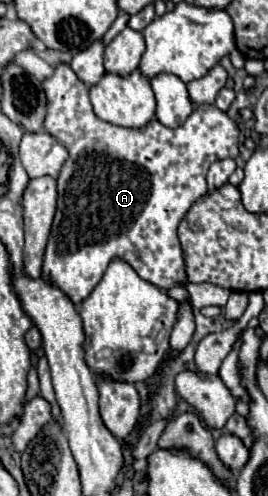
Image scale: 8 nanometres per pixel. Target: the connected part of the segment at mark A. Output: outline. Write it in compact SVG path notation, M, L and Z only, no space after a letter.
M60 64L56 66L54 74L50 78L46 78L42 82L44 86L44 92L46 92L46 98L48 98L48 104L46 104L46 120L44 120L44 126L46 126L46 132L50 136L54 136L60 144L64 144L70 152L68 160L64 162L62 166L62 172L60 176L56 178L58 182L58 210L56 210L56 216L54 216L54 224L52 224L52 232L50 232L50 238L48 238L48 246L46 246L46 256L44 256L44 266L42 266L42 276L44 278L50 278L50 282L54 282L54 286L58 286L74 304L80 304L84 298L90 296L90 292L96 288L96 284L102 280L108 264L116 258L128 262L136 274L158 286L160 290L166 290L166 288L172 288L172 286L178 286L180 280L186 278L184 274L184 258L182 258L182 250L180 250L180 242L178 242L178 234L176 234L176 228L178 228L178 222L184 218L184 214L190 210L190 206L202 198L206 194L206 170L210 168L210 162L216 162L220 158L236 158L238 156L238 126L236 122L232 122L228 118L226 112L218 110L216 106L198 106L194 108L194 112L188 116L188 120L184 122L184 126L176 128L176 130L170 130L166 126L162 126L158 120L152 120L144 130L130 130L130 128L122 128L122 126L114 126L114 124L108 124L108 122L102 122L94 110L90 110L90 98L88 98L88 88L76 78L76 74L72 72L72 68L68 64Z

